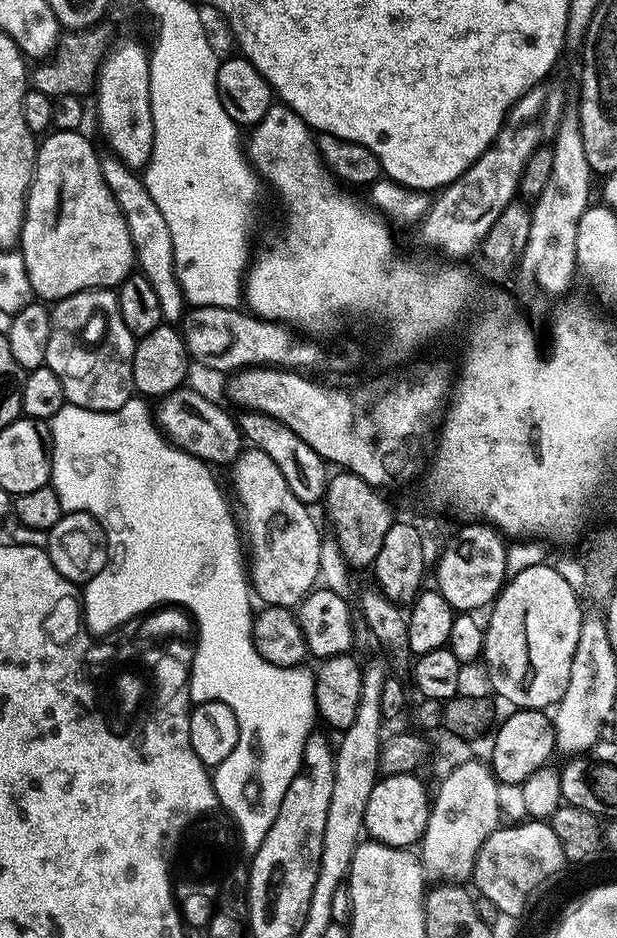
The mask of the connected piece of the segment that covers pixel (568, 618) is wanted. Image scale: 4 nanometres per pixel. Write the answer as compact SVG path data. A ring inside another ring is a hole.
M543 562L529 569L519 569L500 589L500 595L491 605L484 630L482 661L489 670L492 692L500 695L506 703L513 704L513 709L548 710L559 704L562 694L566 694L566 686L570 682L570 662L574 662L578 634L586 615L585 609L580 609L576 595L577 589L562 578L560 571L551 563Z

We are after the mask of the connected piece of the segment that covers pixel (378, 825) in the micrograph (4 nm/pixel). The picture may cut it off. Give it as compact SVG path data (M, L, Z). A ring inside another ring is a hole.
M411 772L398 773L377 779L374 790L370 790L370 802L366 802L364 832L375 843L391 848L411 849L423 837L430 811L430 792Z

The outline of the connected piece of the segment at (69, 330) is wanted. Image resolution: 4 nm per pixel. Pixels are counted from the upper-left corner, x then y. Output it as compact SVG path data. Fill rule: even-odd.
M98 288L79 292L51 305L52 329L44 363L62 382L64 399L95 412L113 412L134 396L132 359L137 337L122 322L116 292Z

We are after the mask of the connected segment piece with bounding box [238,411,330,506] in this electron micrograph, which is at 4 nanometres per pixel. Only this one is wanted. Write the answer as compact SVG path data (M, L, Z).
M245 411L241 416L244 417L239 417L238 423L247 443L270 454L278 470L282 470L282 478L286 478L286 486L294 490L294 498L309 506L319 505L324 499L325 492L328 491L330 479L330 468L324 459L314 454L314 450L310 450L310 446L306 446L306 442L302 442L302 438L298 438L298 434L294 434L294 430L290 430L290 426L286 426L278 418L249 411Z

